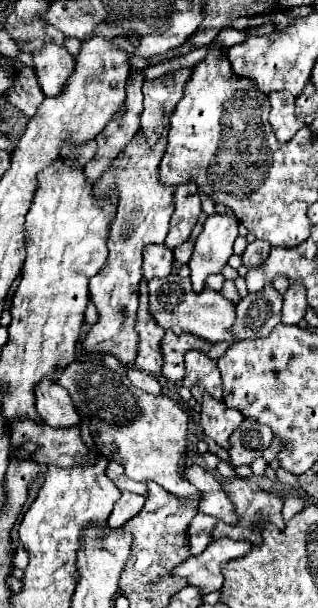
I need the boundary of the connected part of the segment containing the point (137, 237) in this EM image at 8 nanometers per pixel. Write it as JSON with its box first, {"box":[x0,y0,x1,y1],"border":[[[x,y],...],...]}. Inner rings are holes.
{"box":[82,135,174,365],"border":[[[136,135],[126,149],[114,159],[110,171],[98,179],[94,185],[96,197],[108,197],[108,191],[118,195],[118,211],[110,223],[108,233],[108,259],[98,275],[90,279],[92,303],[98,309],[98,323],[90,329],[82,341],[82,349],[92,355],[114,355],[124,365],[134,365],[138,335],[134,331],[134,319],[138,309],[138,283],[142,279],[142,247],[148,243],[164,243],[170,227],[170,217],[174,211],[170,187],[158,183],[158,163],[164,155],[166,135],[156,147],[146,147],[142,135]],[[126,309],[126,315],[124,315]]]}

